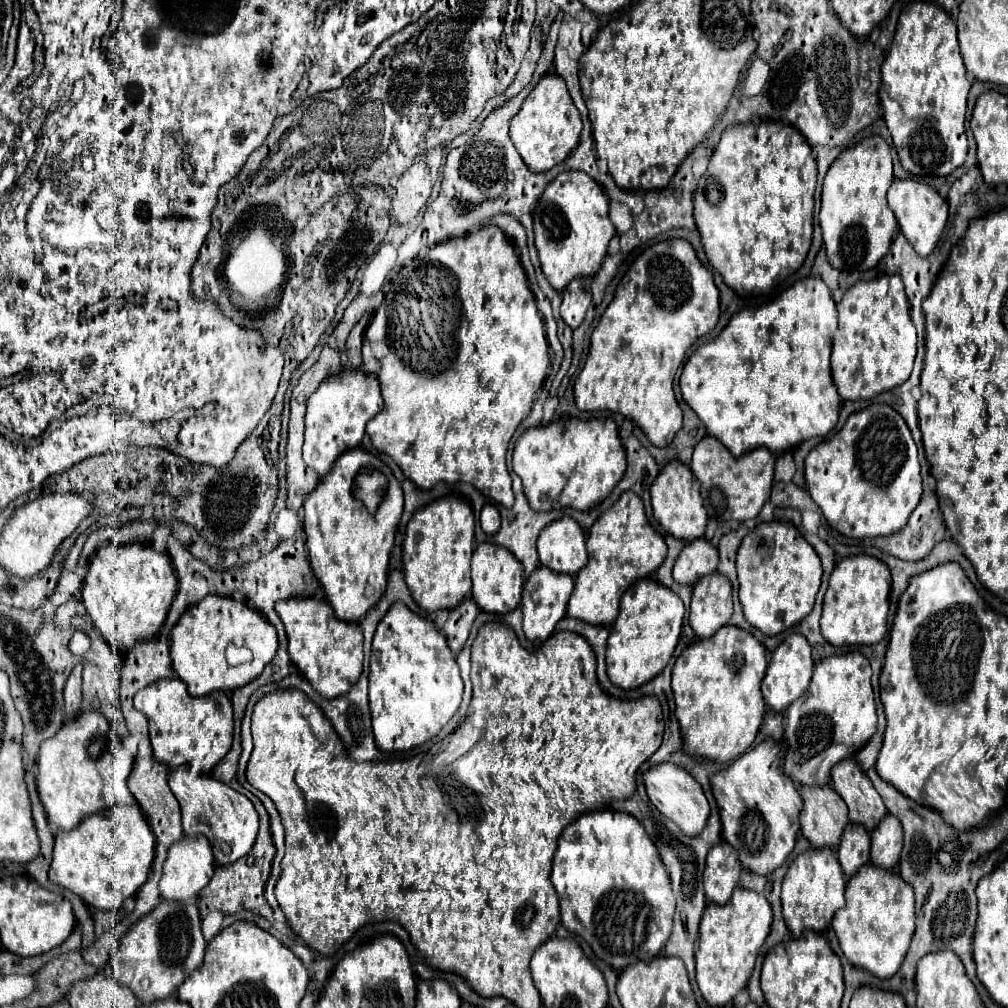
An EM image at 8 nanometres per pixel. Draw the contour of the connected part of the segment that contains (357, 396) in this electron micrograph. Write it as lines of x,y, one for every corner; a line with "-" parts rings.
342,369
340,375
326,379
308,401
306,411
306,433
304,433
304,461
326,475
342,451
358,447
364,437
366,423
384,407
378,379
364,371

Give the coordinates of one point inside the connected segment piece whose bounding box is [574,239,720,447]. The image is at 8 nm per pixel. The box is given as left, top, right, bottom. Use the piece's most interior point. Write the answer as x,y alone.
667,300

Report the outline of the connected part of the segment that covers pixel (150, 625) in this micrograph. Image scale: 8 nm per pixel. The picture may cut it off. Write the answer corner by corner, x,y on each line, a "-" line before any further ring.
104,543
90,561
90,573
86,575
82,589
82,603
94,629
122,653
130,651
136,643
154,639
158,635
176,593
178,579
168,555
142,543
122,547

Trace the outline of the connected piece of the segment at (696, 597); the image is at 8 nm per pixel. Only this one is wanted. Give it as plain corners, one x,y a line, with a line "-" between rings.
718,571
704,575
692,593
690,607
690,627
698,637
710,637
720,627
728,625
732,617
732,585
726,575

